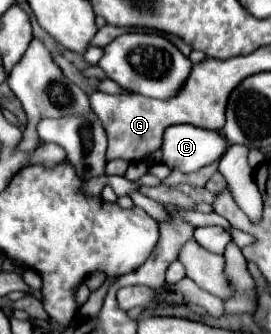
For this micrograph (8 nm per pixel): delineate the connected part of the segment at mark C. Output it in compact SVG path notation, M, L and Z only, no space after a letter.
M176 124L164 132L162 162L180 172L196 172L216 160L226 150L226 140L216 130L192 124Z

